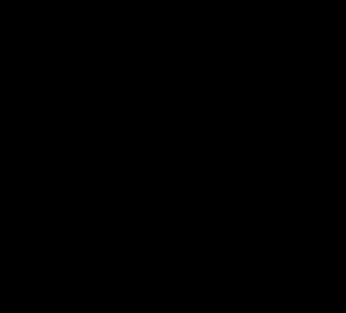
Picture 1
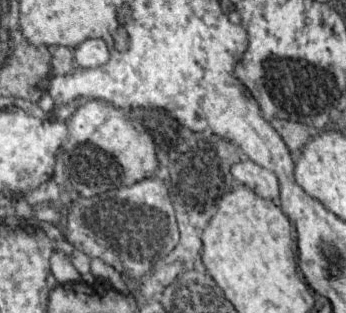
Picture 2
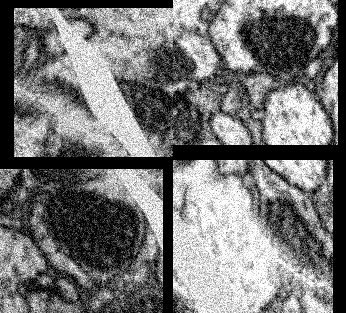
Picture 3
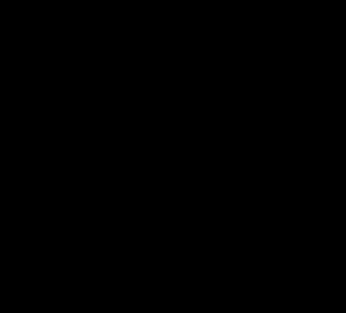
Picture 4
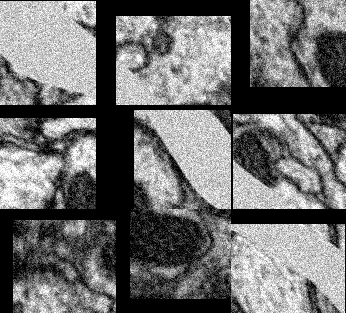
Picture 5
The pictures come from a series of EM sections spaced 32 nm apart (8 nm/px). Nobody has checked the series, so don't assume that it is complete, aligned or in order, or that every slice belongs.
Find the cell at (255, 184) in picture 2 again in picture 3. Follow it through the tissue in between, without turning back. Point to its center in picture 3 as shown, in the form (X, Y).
(232, 131)

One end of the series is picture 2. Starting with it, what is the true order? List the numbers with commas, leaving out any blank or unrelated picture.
2, 5, 3

